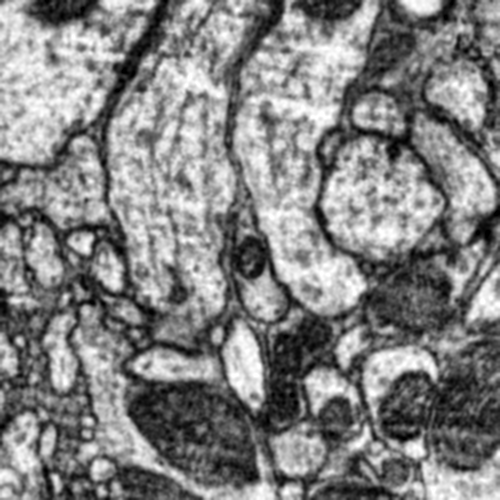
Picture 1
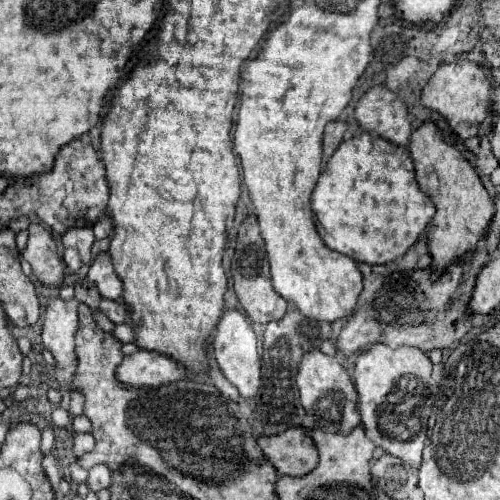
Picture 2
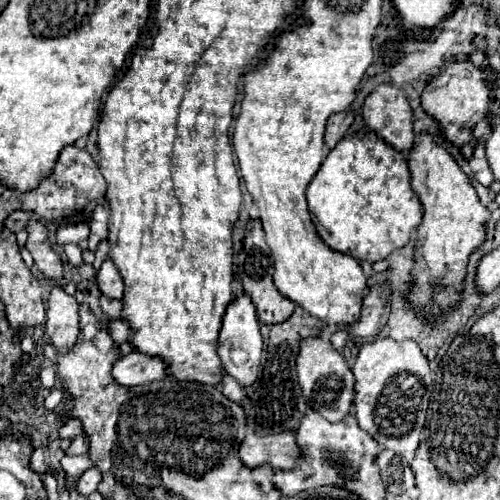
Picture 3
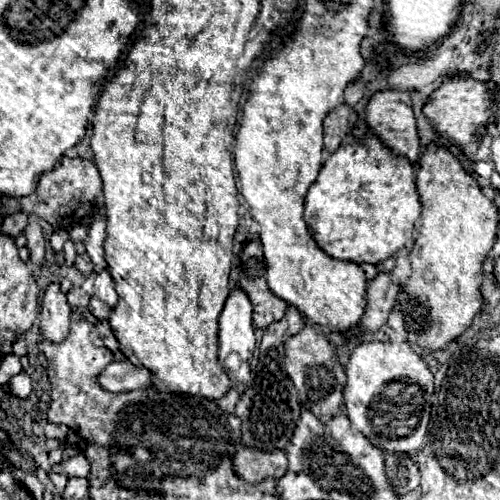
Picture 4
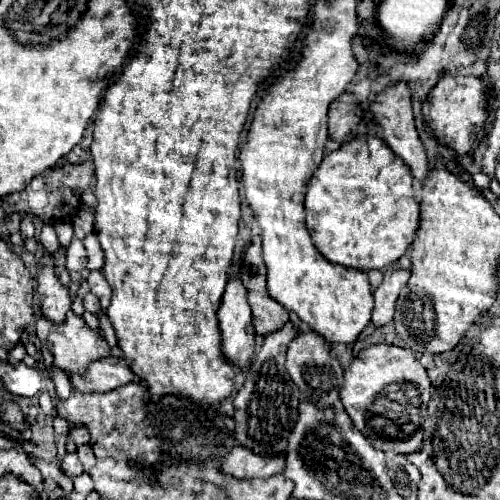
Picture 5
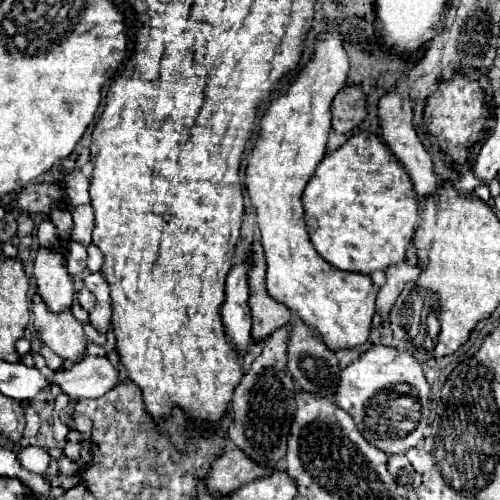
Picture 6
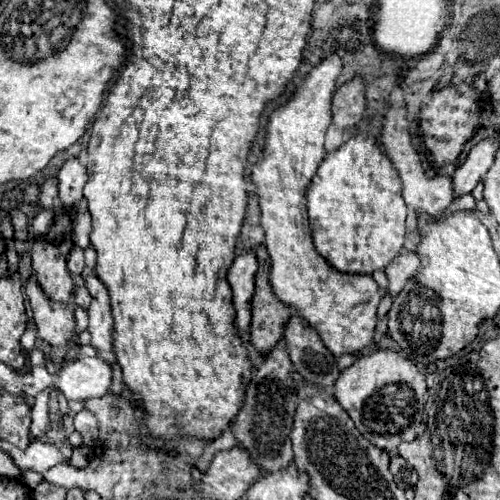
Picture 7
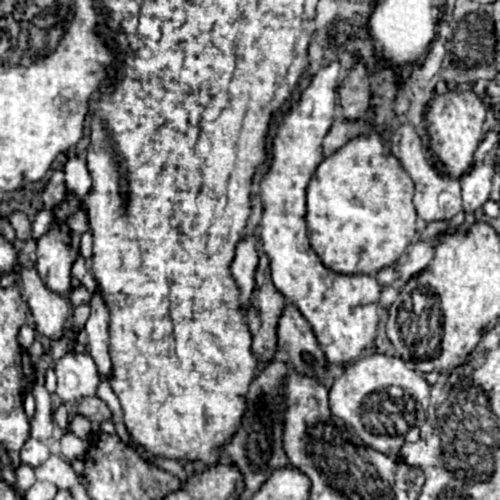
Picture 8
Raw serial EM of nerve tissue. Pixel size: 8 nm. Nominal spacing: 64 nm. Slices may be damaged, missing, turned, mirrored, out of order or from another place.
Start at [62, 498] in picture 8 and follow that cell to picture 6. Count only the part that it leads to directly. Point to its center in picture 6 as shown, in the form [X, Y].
[74, 497]

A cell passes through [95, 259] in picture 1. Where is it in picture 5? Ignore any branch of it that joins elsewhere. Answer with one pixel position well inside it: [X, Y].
[99, 287]

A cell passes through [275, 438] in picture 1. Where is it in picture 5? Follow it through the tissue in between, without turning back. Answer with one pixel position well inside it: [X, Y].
[239, 464]

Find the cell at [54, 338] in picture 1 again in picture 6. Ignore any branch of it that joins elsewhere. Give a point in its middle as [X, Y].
[56, 288]

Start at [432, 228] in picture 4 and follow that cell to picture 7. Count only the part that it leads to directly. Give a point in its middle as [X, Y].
[465, 280]

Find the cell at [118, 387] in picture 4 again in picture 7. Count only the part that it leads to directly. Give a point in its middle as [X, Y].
[82, 379]

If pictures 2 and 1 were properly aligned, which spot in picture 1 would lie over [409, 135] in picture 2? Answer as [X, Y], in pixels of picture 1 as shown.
[412, 134]

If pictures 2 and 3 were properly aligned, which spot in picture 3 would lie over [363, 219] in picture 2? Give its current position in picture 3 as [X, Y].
[359, 215]

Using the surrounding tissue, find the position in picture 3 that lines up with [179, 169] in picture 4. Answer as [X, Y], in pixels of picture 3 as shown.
[178, 166]

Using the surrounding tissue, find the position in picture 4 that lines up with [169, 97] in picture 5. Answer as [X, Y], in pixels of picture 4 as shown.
[164, 95]

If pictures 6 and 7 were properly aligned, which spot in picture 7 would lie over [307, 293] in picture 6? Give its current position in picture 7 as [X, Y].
[309, 294]

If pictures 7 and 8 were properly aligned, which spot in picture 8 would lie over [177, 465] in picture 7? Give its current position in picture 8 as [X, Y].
[171, 474]

